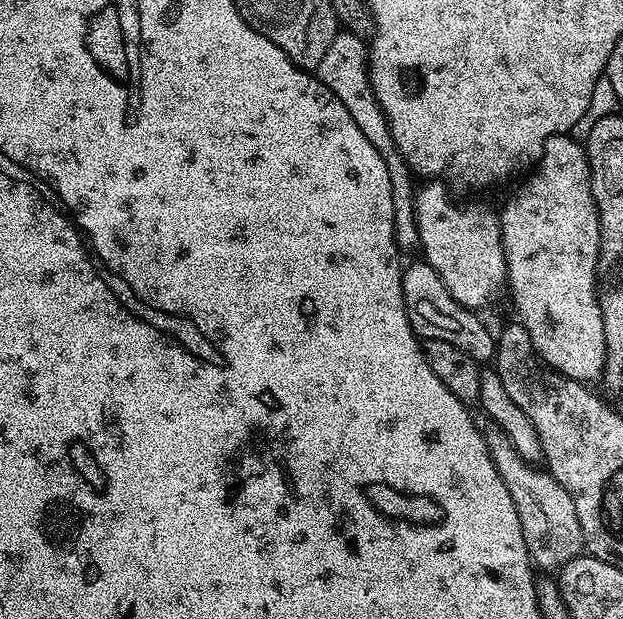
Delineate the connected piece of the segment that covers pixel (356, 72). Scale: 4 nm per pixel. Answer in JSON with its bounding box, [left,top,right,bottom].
[315,30,421,252]

